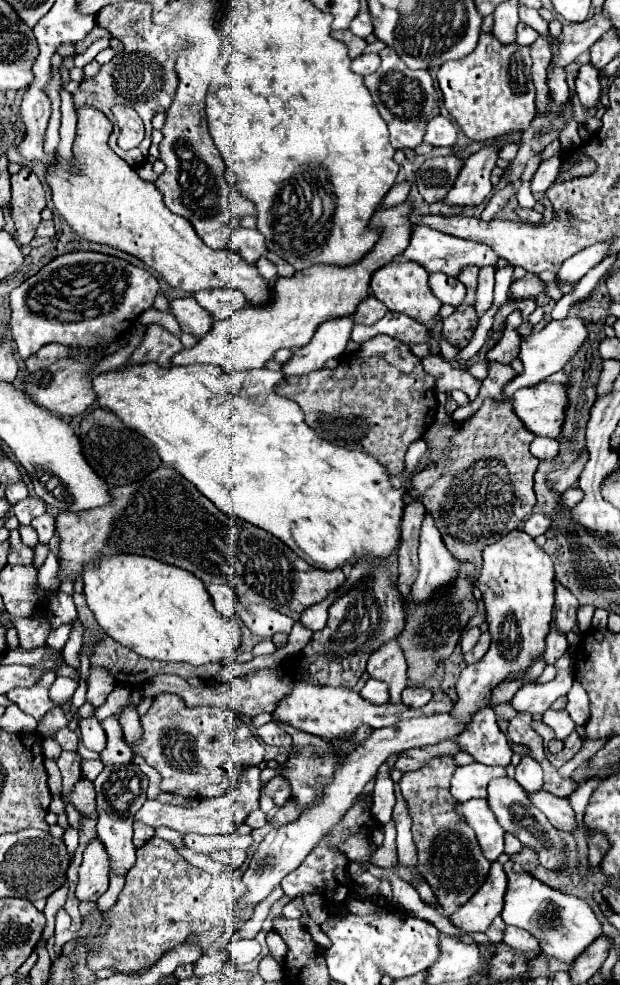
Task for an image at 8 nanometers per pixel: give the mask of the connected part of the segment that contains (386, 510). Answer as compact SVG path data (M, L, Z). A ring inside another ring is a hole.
M148 362L148 364L134 364L134 366L130 364L130 366L110 370L110 372L102 372L96 378L92 378L92 388L98 396L100 406L114 412L128 428L146 436L154 444L158 456L162 458L162 462L168 468L174 468L180 476L190 480L208 500L212 500L226 514L230 514L234 518L242 518L246 522L252 522L252 524L264 528L266 532L272 532L276 538L280 538L286 546L290 546L308 564L318 566L322 570L334 570L334 568L342 566L346 560L350 560L354 554L358 554L360 558L364 558L366 554L370 554L374 558L386 558L388 554L392 554L392 550L396 548L396 544L400 540L400 520L402 520L402 510L404 510L402 490L396 490L390 486L388 474L384 472L384 466L376 464L376 460L372 460L372 456L368 458L364 452L344 450L336 444L330 444L330 442L322 440L312 428L308 428L304 424L302 410L292 400L276 394L276 384L280 382L280 378L282 378L282 372L272 372L272 370L264 370L264 368L228 374L228 372L222 372L222 368L218 368L218 366L194 364L194 366L162 368L154 362Z

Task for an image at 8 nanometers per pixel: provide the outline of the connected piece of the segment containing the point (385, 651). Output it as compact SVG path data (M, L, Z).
M390 640L390 642L384 642L382 646L378 646L370 658L368 658L368 674L370 678L376 678L376 680L382 680L388 684L390 688L390 702L392 704L400 704L402 698L402 690L406 688L406 660L404 660L404 654L398 646L396 640Z

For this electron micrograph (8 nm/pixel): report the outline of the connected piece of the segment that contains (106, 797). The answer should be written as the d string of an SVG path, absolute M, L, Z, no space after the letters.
M114 764L106 766L98 778L94 780L96 794L98 794L98 838L104 842L112 868L126 876L128 868L136 862L136 848L132 844L132 822L136 810L146 800L148 790L148 776L136 764Z

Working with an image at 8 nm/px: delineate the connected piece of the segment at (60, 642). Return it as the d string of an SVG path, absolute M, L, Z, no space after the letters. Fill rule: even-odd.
M60 626L58 630L50 632L50 636L46 638L46 646L54 648L54 650L62 650L66 640L68 640L68 634L70 634L70 628L68 626Z

